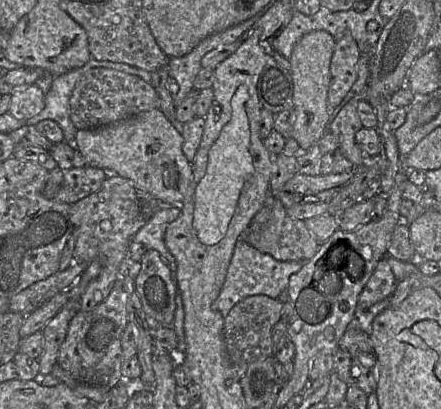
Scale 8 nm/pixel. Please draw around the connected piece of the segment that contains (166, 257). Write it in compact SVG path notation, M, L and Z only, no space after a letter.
M163 206L150 217L150 219L138 230L132 239L135 242L140 242L147 249L158 251L162 259L170 268L175 281L177 270L176 260L168 250L164 241L164 236L170 223L176 220L180 213L181 209L178 207Z

